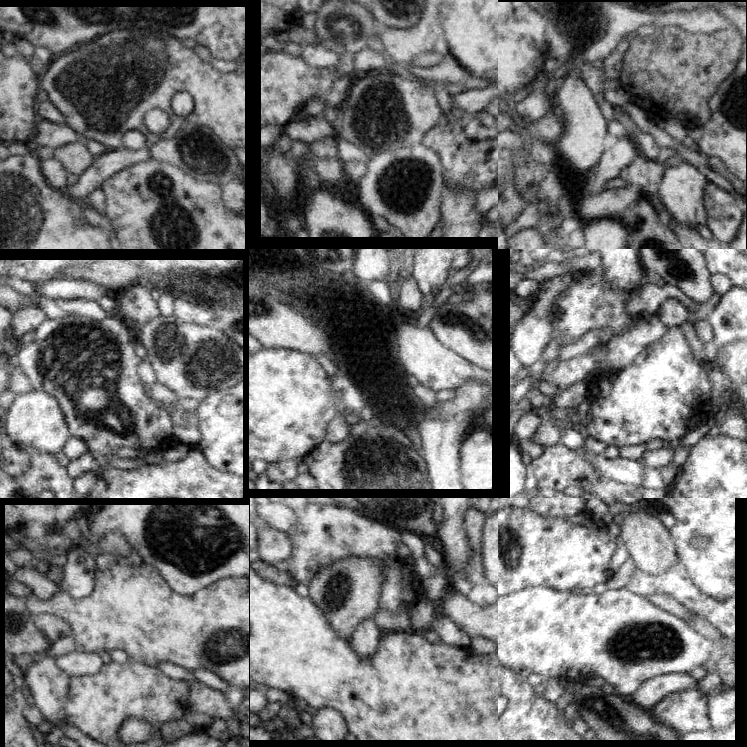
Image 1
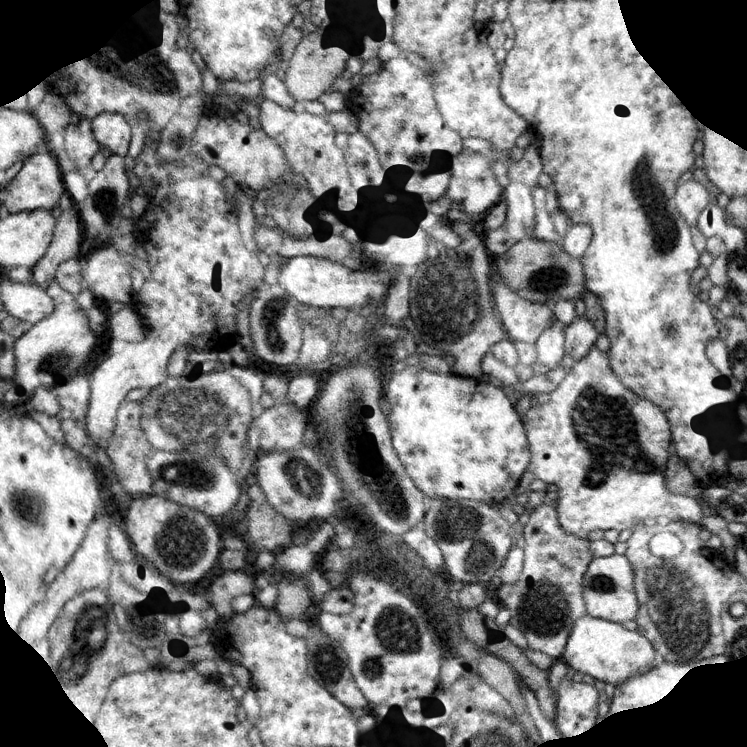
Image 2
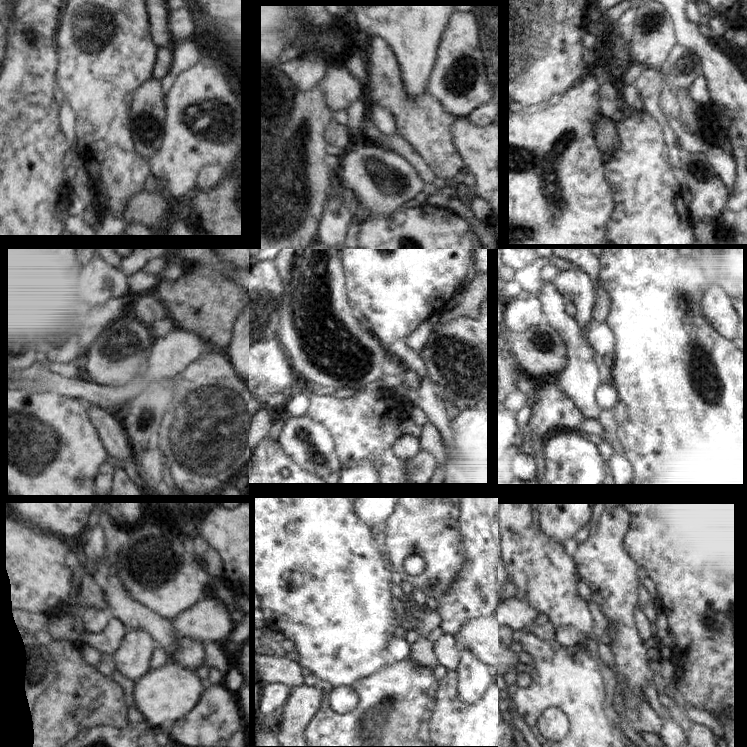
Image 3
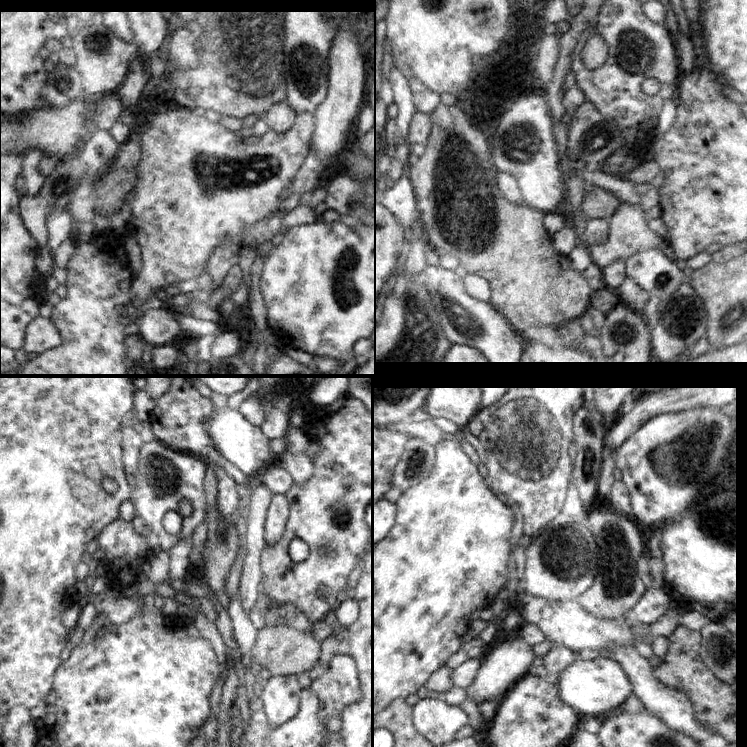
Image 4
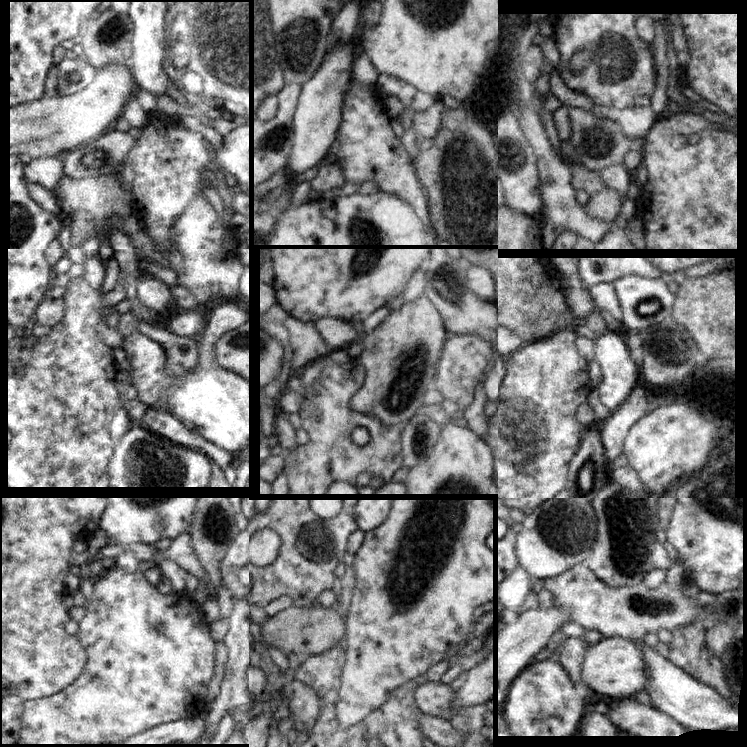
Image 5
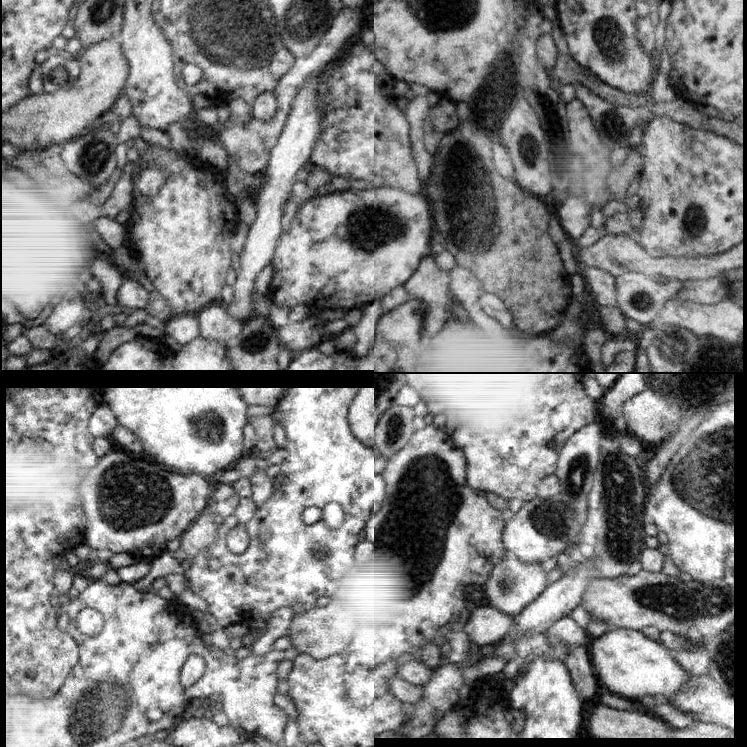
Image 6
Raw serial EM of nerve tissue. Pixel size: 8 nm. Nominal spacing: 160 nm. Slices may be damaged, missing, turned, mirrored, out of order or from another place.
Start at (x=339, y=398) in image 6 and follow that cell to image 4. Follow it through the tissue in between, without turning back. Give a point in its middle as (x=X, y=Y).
(x=362, y=445)

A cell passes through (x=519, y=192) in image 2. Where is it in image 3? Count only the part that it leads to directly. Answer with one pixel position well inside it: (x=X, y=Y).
(x=578, y=382)

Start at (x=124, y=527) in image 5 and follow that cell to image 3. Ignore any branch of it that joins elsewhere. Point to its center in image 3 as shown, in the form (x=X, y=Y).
(x=573, y=469)

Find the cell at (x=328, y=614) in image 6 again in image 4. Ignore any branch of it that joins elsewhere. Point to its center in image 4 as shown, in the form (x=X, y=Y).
(x=284, y=651)

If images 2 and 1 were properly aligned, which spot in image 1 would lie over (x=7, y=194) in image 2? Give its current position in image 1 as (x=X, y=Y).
(x=724, y=190)

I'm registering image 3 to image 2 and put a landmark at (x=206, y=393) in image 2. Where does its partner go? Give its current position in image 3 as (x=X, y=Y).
(x=229, y=447)

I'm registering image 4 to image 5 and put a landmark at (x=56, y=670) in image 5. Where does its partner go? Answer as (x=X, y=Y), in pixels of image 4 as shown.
(x=58, y=673)

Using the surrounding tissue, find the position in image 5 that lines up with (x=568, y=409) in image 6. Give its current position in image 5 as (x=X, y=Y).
(x=569, y=429)

